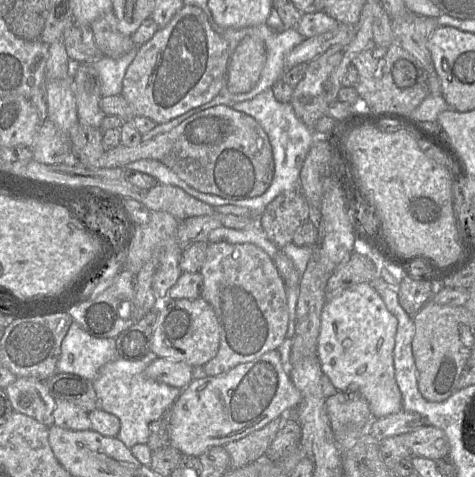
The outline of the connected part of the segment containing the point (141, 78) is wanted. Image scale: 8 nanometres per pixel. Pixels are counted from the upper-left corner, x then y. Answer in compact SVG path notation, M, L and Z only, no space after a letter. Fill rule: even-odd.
M184 5L167 25L137 48L121 92L134 116L147 117L156 124L169 122L211 101L226 84L229 44L211 28L207 15L197 6Z

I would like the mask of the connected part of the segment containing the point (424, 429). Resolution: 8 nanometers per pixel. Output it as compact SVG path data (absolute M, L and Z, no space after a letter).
M425 424L405 434L405 446L411 455L437 460L450 451L449 440L445 432L433 425Z

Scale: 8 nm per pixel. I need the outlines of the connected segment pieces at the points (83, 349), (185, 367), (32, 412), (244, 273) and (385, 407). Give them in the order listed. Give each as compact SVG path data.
M73 321L61 344L56 373L70 373L93 381L106 363L119 359L115 338L99 338Z
M158 357L148 365L145 374L155 381L183 389L193 380L193 367L185 362Z
M17 377L5 388L5 393L14 411L47 427L54 425L52 414L56 401L45 387L45 381L33 377Z
M208 242L200 273L203 277L201 297L213 307L220 326L218 352L203 365L207 376L225 373L241 363L252 361L268 351L277 349L282 344L286 338L289 319L286 285L273 259L264 250L252 243Z
M368 282L327 297L321 312L317 356L322 372L338 391L358 391L368 402L374 419L403 409L393 362L397 323L396 317Z

